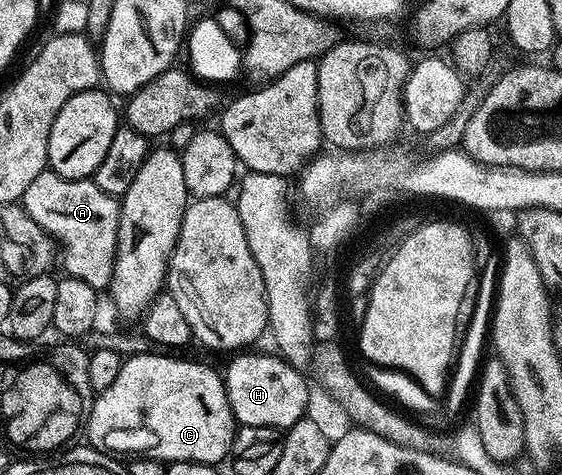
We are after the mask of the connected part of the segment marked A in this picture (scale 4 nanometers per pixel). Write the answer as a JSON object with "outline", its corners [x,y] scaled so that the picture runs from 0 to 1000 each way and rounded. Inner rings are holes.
{"outline":[[[85,354],[44,396],[37,419],[41,444],[59,463],[75,484],[91,495],[100,512],[109,520],[109,560],[112,560],[125,583],[137,589],[151,589],[169,613],[183,615],[198,600],[198,575],[205,562],[205,516],[208,514],[208,488],[212,486],[212,425],[199,411],[180,404],[180,396],[167,379],[153,375],[110,375],[96,358]]]}

